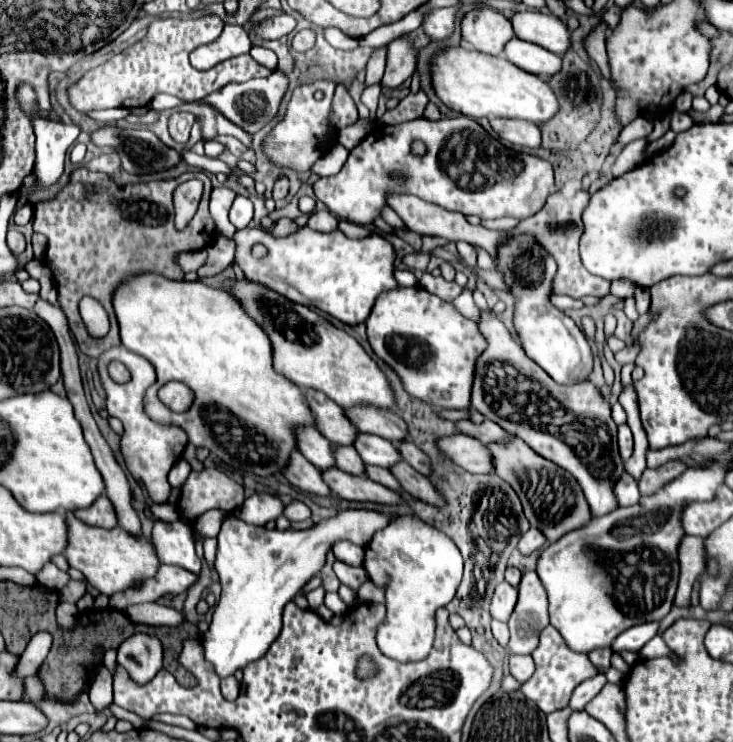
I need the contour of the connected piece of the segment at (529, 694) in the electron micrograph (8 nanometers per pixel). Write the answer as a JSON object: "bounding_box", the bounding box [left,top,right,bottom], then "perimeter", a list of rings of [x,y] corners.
{"bounding_box":[521,625,599,713],"perimeter":[[[547,625],[541,633],[541,641],[539,641],[539,647],[533,651],[533,661],[535,661],[535,673],[529,681],[523,683],[521,691],[525,693],[527,699],[531,699],[543,713],[551,713],[551,711],[559,711],[563,707],[567,707],[567,701],[571,699],[571,693],[573,689],[583,683],[585,679],[591,679],[595,677],[599,671],[593,667],[593,663],[589,661],[587,655],[583,653],[575,653],[571,651],[563,637],[551,627]]]}

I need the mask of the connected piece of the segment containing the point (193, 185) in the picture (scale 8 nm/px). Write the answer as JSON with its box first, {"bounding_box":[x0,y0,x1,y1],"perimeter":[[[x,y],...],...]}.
{"bounding_box":[173,179,203,229],"perimeter":[[[197,179],[185,181],[175,189],[173,203],[175,203],[175,225],[177,225],[177,229],[183,229],[189,223],[189,219],[195,215],[201,193],[203,193],[203,183]]]}

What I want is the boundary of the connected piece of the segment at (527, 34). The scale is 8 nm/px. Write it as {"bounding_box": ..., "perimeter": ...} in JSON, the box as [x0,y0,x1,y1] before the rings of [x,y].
{"bounding_box":[511,11,571,57],"perimeter":[[[521,11],[513,15],[511,23],[519,39],[541,45],[559,57],[563,57],[571,49],[571,31],[567,23],[555,15]]]}

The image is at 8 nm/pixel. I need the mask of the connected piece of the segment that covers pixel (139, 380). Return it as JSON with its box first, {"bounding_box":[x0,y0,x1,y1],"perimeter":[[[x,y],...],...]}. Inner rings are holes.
{"bounding_box":[97,345,187,503],"perimeter":[[[119,345],[119,347],[111,347],[109,351],[105,351],[97,359],[97,371],[99,371],[99,377],[101,377],[103,389],[107,393],[109,415],[121,419],[123,425],[125,425],[125,433],[123,433],[123,439],[121,439],[121,451],[125,455],[125,461],[127,461],[131,475],[145,483],[149,497],[155,503],[167,503],[167,497],[169,497],[169,491],[171,491],[171,485],[167,483],[167,473],[181,459],[183,449],[187,445],[187,435],[177,425],[161,425],[161,423],[153,421],[151,417],[147,417],[147,413],[145,413],[145,391],[157,381],[153,365],[147,359],[143,359],[135,353],[129,353],[129,349]],[[111,359],[119,359],[121,363],[127,365],[127,369],[131,371],[129,383],[119,385],[119,383],[109,379],[107,365],[109,365]]]}

